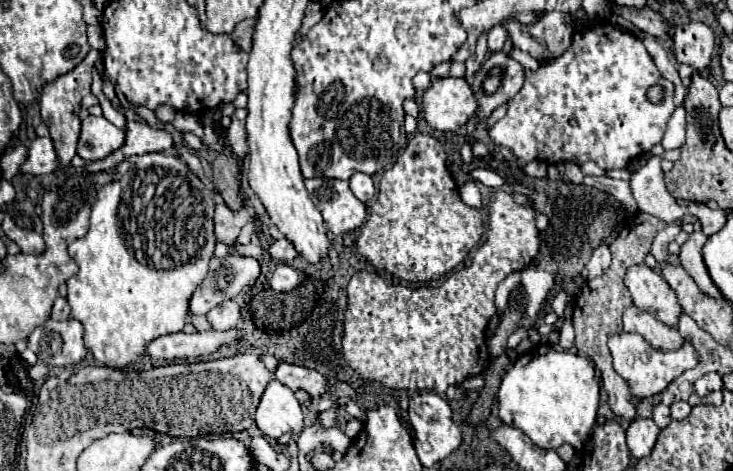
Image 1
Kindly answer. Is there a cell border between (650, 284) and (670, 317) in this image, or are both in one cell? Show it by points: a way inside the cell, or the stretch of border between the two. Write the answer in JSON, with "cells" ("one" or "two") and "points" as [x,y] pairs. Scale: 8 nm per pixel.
{"cells":"one","points":[[661,297]]}

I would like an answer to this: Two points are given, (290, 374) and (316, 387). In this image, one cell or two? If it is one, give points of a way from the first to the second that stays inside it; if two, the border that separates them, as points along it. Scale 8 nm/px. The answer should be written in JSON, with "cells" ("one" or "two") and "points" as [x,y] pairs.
{"cells":"one","points":[[301,381]]}

